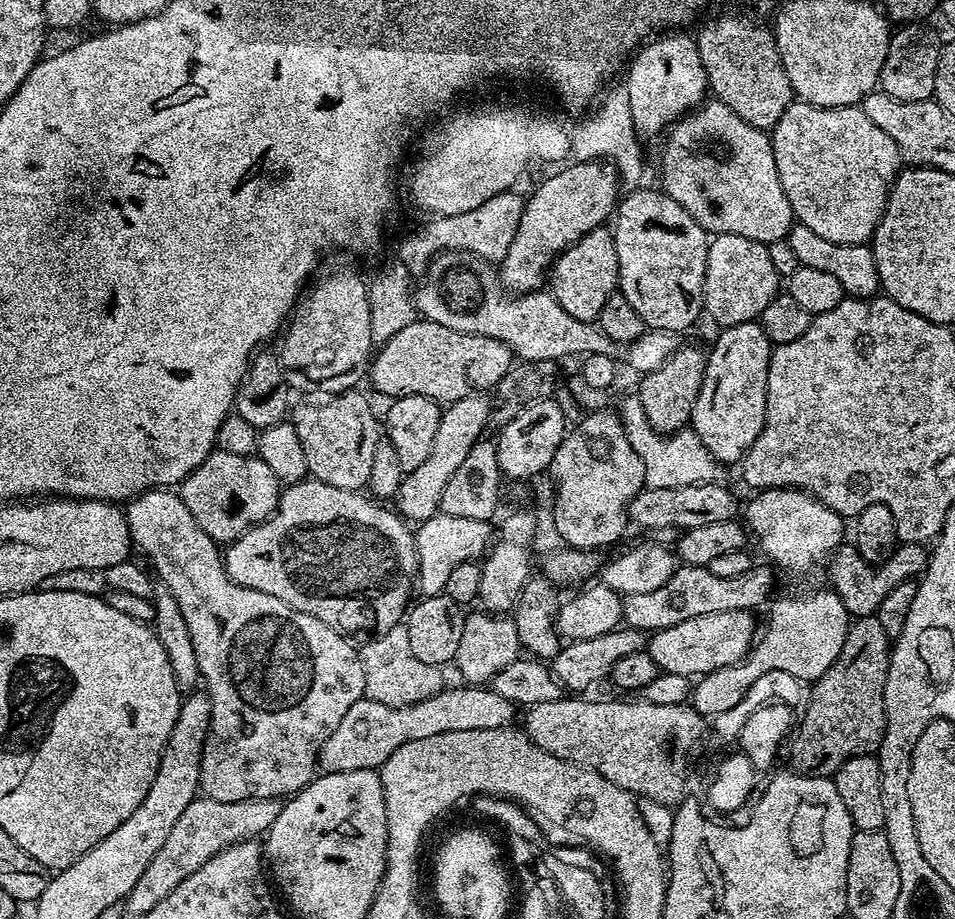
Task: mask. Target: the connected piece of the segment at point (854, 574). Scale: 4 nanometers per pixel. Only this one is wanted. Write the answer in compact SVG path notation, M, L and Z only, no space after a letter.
M900 544L887 560L873 566L861 558L856 547L841 546L826 560L828 580L832 583L829 585L853 617L870 616L875 614L882 598L886 598L886 594L890 594L898 582L919 577L923 573L928 566L929 555L929 549L923 544Z

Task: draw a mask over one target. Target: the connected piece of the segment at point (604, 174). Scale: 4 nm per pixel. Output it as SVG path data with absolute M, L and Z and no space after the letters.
M582 160L569 163L569 168L548 176L536 188L536 193L529 195L524 202L521 221L518 222L517 233L514 234L510 248L504 259L498 264L500 283L509 293L535 292L545 283L550 269L556 262L557 256L584 237L587 232L593 232L605 223L604 219L613 215L618 204L618 173L613 164L598 160Z

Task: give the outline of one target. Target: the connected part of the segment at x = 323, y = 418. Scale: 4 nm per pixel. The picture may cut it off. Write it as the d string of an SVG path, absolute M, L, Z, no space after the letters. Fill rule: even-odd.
M345 390L333 395L325 399L328 400L325 404L304 404L290 416L290 423L298 430L302 451L306 454L308 476L351 492L367 485L374 450L382 437L378 416L376 420L367 398L356 391L360 390Z

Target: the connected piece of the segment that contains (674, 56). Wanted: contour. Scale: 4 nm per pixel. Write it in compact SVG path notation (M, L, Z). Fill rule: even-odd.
M676 32L649 39L627 65L626 87L630 118L641 137L659 137L681 116L700 107L709 91L707 72L703 68L702 58L699 57L697 41L691 35L682 35L684 34Z

